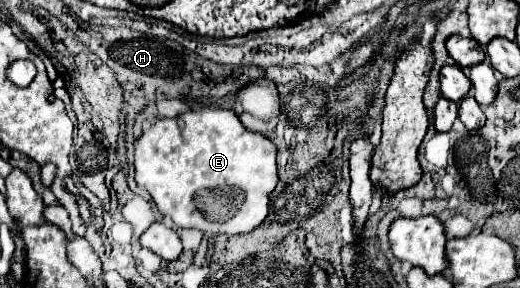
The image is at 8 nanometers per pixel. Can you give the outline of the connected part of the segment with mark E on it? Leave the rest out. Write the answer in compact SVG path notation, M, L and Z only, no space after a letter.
M207 106L201 110L191 110L185 112L177 118L157 118L149 128L143 130L141 138L135 142L135 182L139 188L147 190L153 198L153 202L157 204L159 212L163 216L169 216L177 228L195 228L201 232L211 232L211 234L227 234L227 236L235 236L235 234L249 234L253 232L269 214L269 196L275 190L279 176L277 176L277 164L275 164L275 156L277 156L277 148L271 140L267 140L265 136L247 130L237 114L233 110L223 110L223 108L215 108L215 106Z

